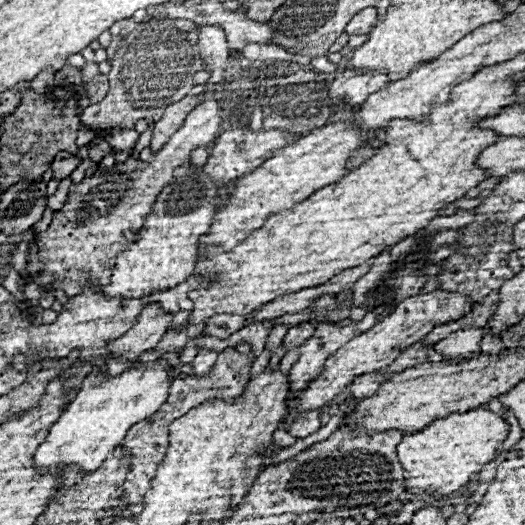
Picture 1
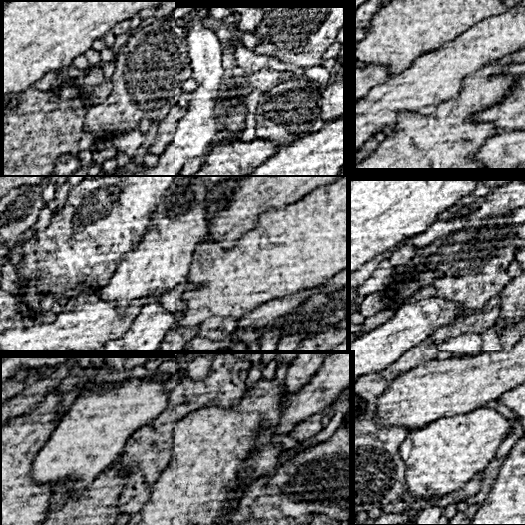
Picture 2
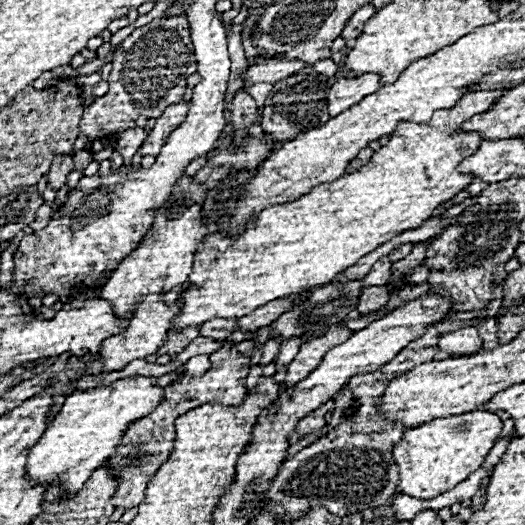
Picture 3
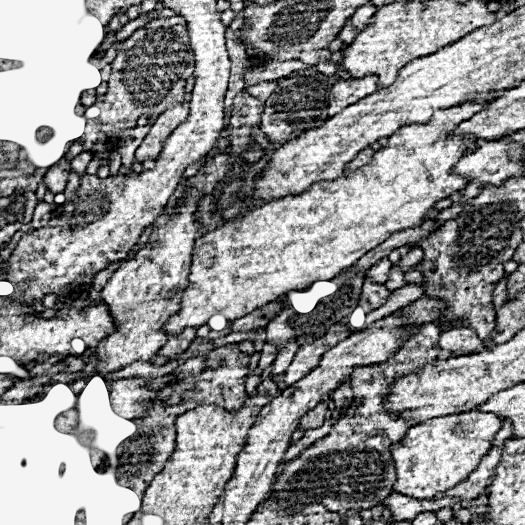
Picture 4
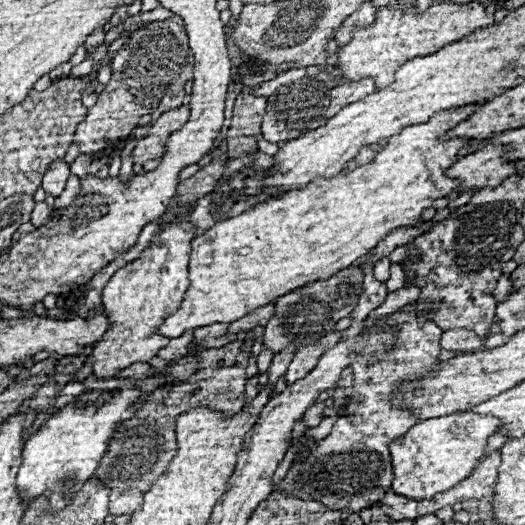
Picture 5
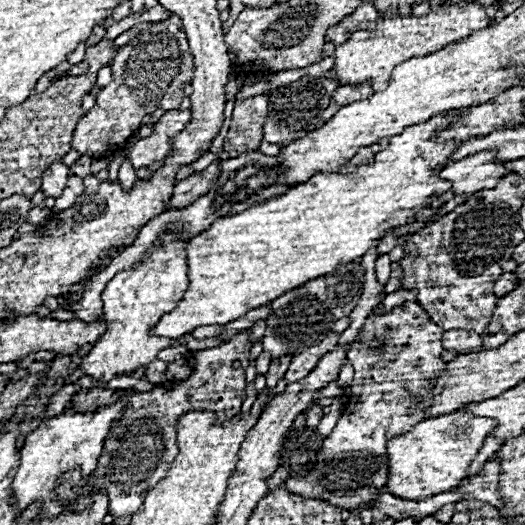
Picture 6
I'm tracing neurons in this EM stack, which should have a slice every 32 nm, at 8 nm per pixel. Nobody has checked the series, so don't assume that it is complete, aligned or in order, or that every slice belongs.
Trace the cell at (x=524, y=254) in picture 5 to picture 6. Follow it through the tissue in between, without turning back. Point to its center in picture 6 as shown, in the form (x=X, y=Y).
(x=524, y=251)

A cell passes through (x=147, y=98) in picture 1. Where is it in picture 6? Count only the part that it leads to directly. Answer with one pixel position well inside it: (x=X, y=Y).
(x=149, y=75)

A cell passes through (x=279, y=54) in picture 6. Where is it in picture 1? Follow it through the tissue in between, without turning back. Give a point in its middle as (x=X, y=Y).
(x=307, y=24)

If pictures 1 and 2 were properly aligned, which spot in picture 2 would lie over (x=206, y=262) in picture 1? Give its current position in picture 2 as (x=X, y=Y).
(x=202, y=263)

